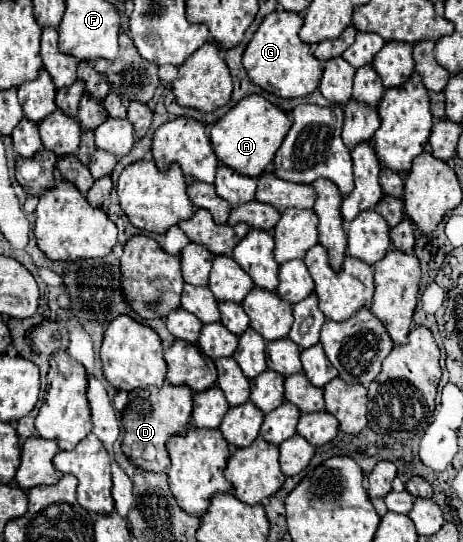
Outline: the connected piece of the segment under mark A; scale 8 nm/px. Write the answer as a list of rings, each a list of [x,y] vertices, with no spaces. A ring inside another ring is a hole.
[[[250,94],[232,106],[216,124],[212,124],[210,142],[222,164],[256,178],[272,162],[290,126],[292,120],[280,106],[272,104],[260,94]]]

